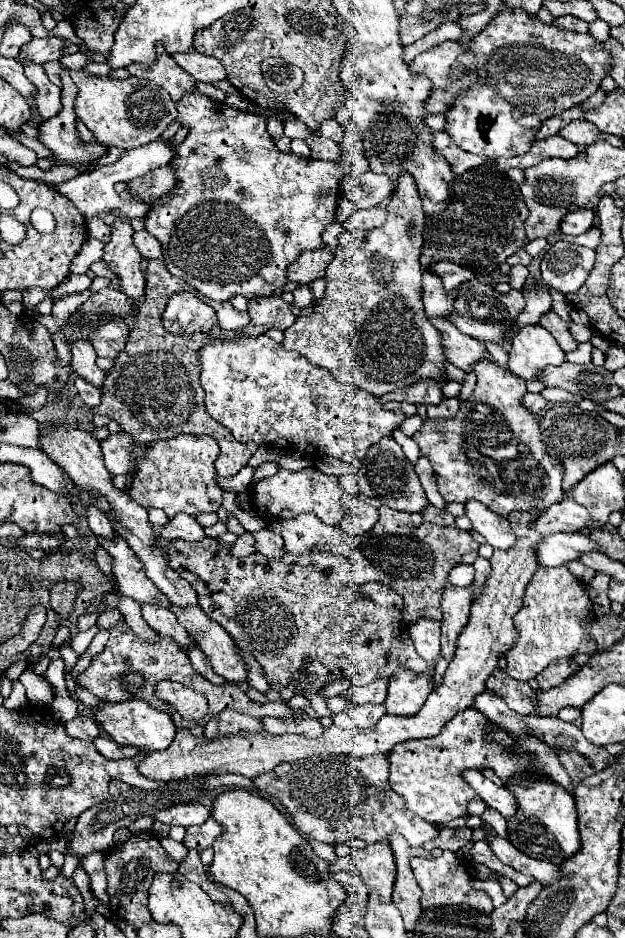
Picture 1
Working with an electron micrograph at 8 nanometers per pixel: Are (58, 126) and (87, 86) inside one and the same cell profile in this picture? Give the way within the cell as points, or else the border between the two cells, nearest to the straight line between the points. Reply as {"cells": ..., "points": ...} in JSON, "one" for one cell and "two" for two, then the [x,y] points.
{"cells":"two","points":[[71,71],[72,80],[74,81],[74,84],[76,84],[76,86],[78,87],[77,98],[74,102],[74,112],[76,113],[77,119]]}

